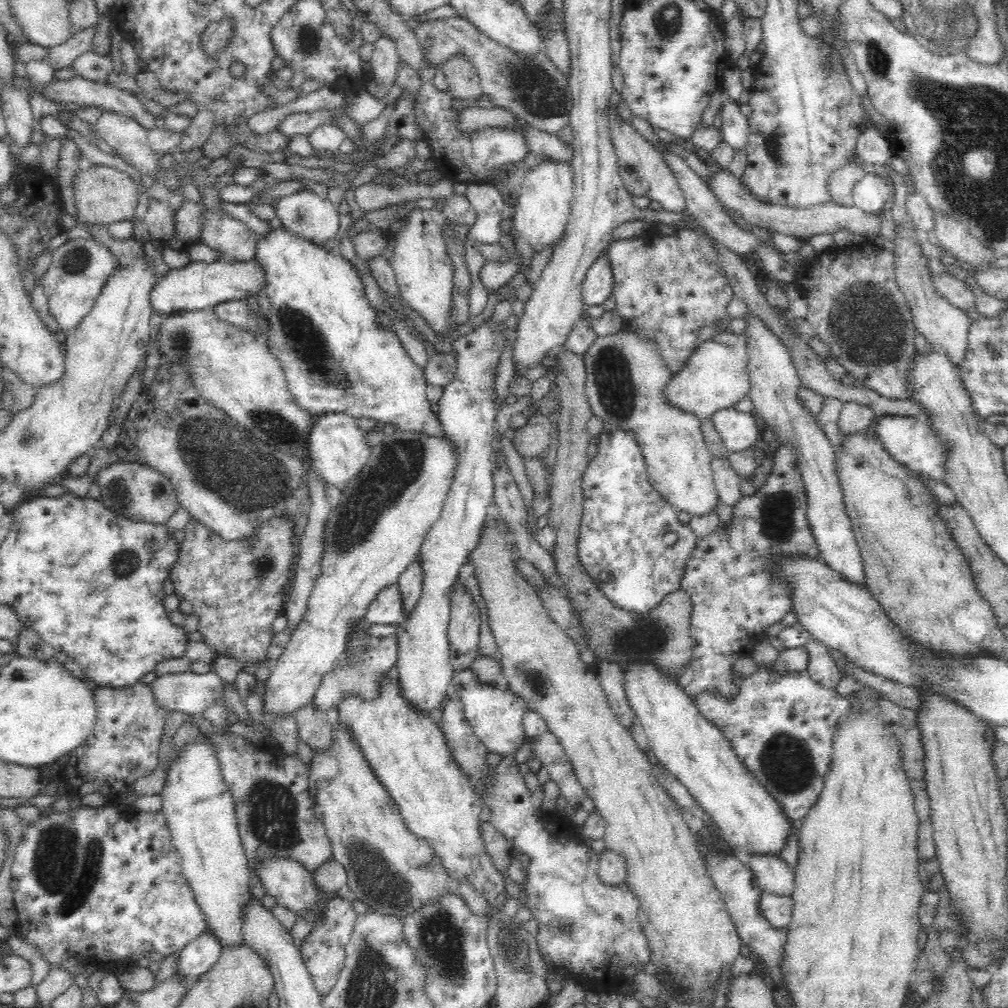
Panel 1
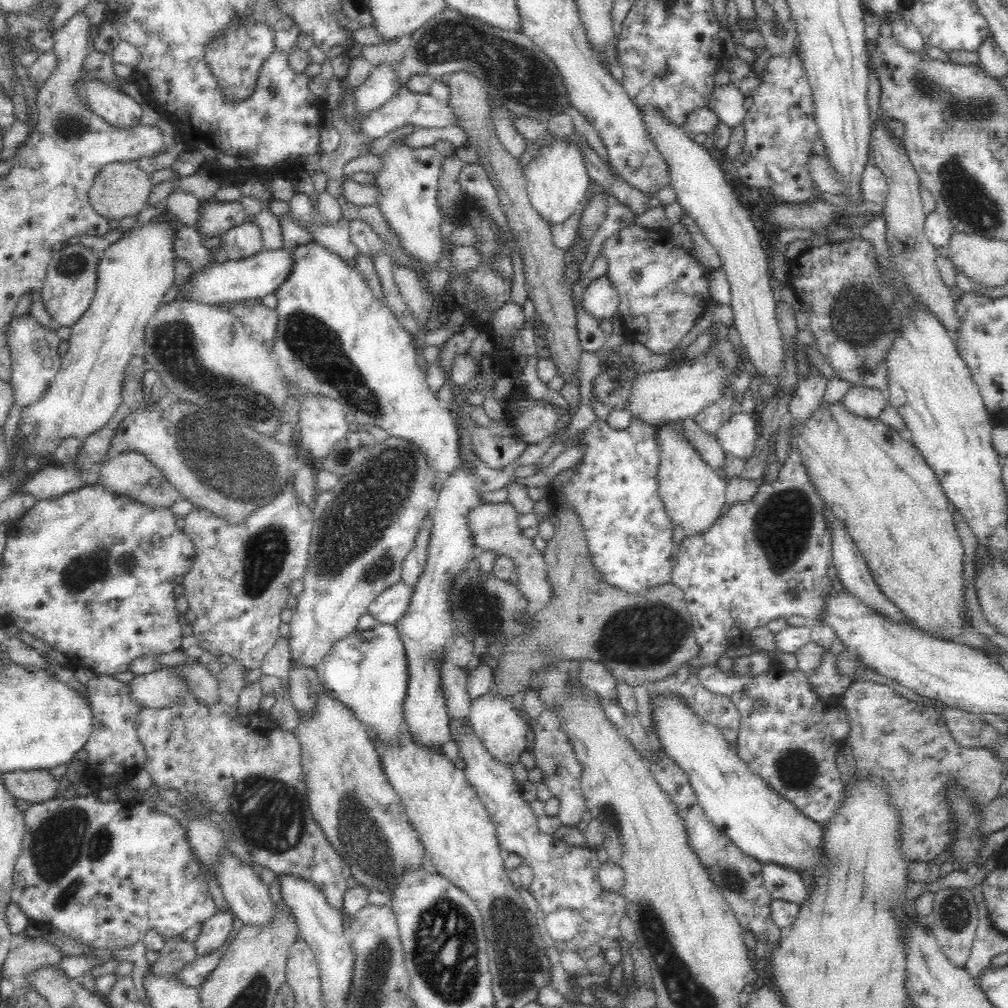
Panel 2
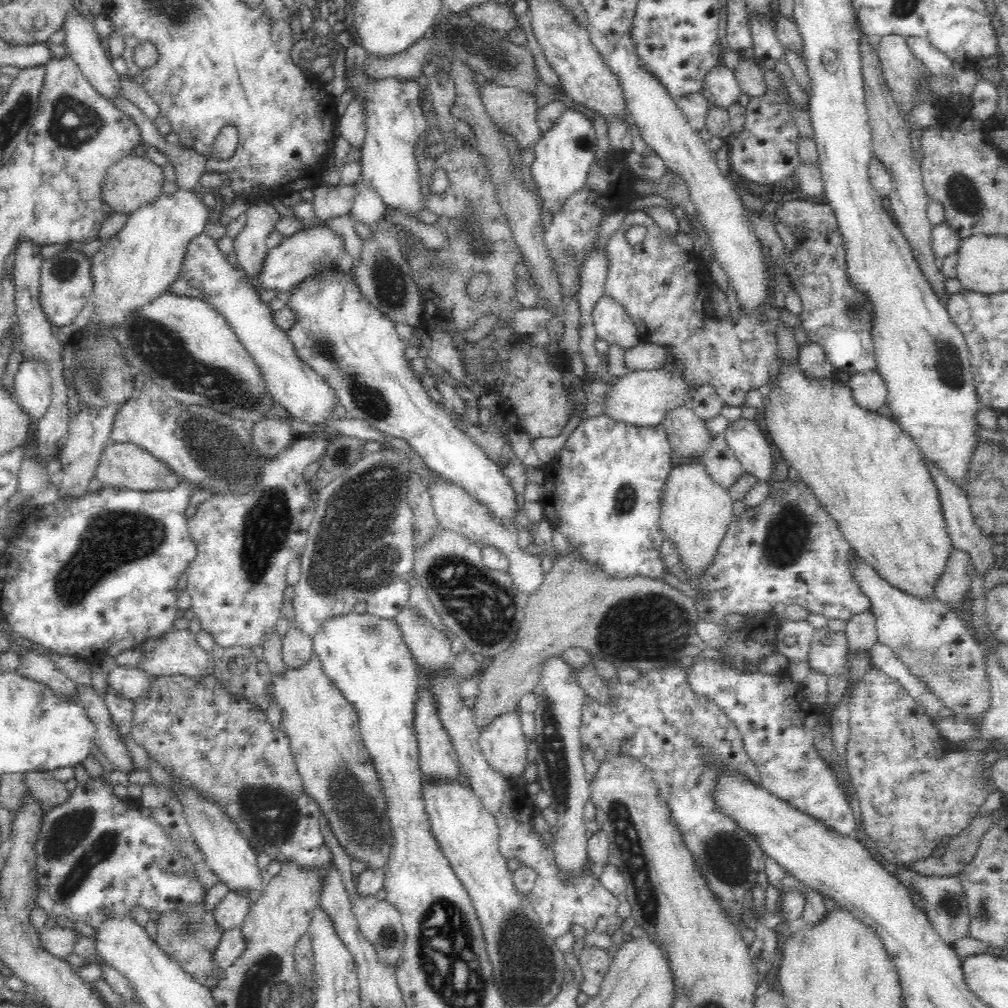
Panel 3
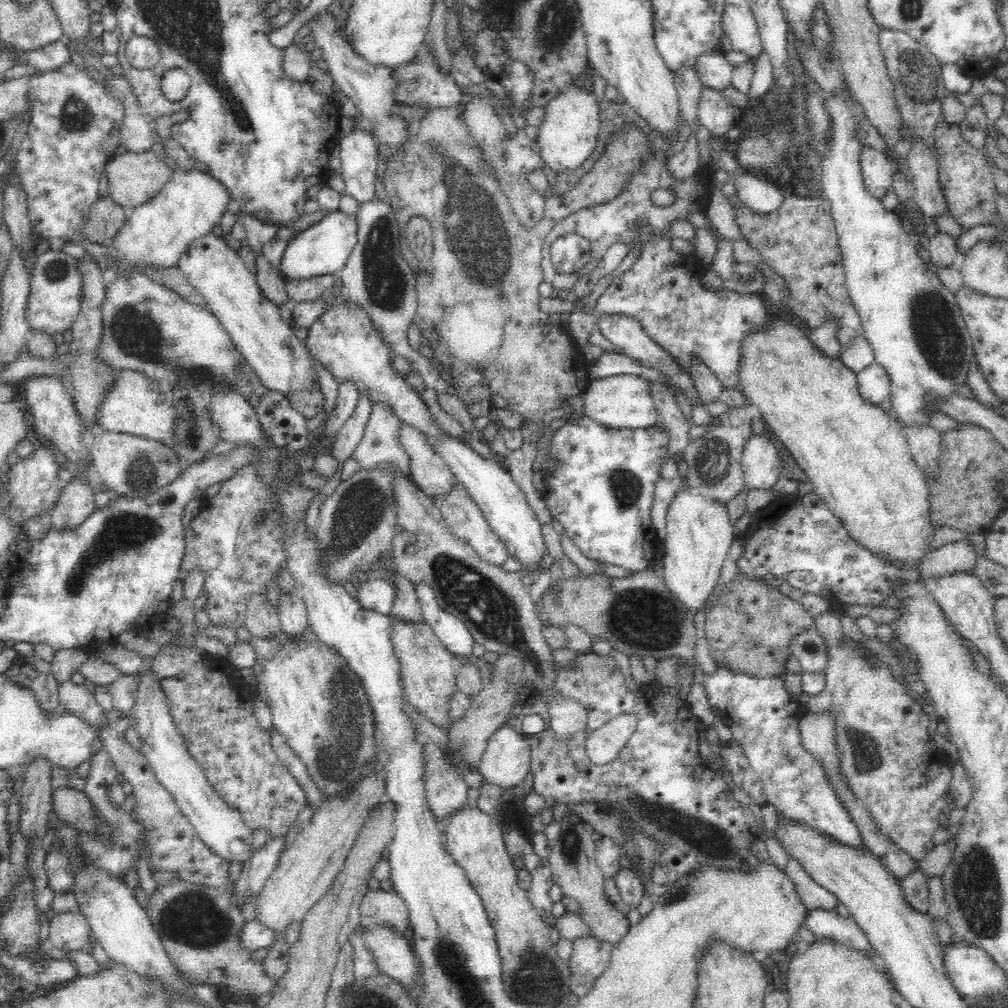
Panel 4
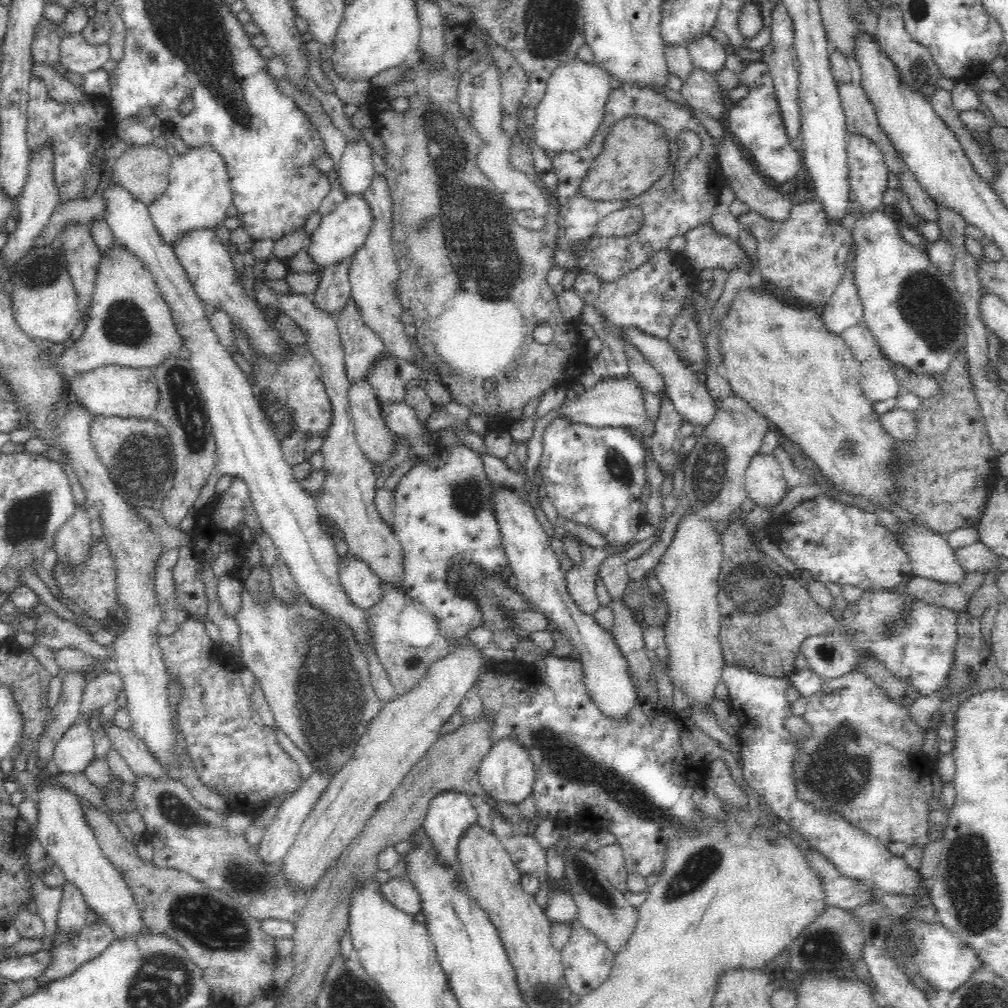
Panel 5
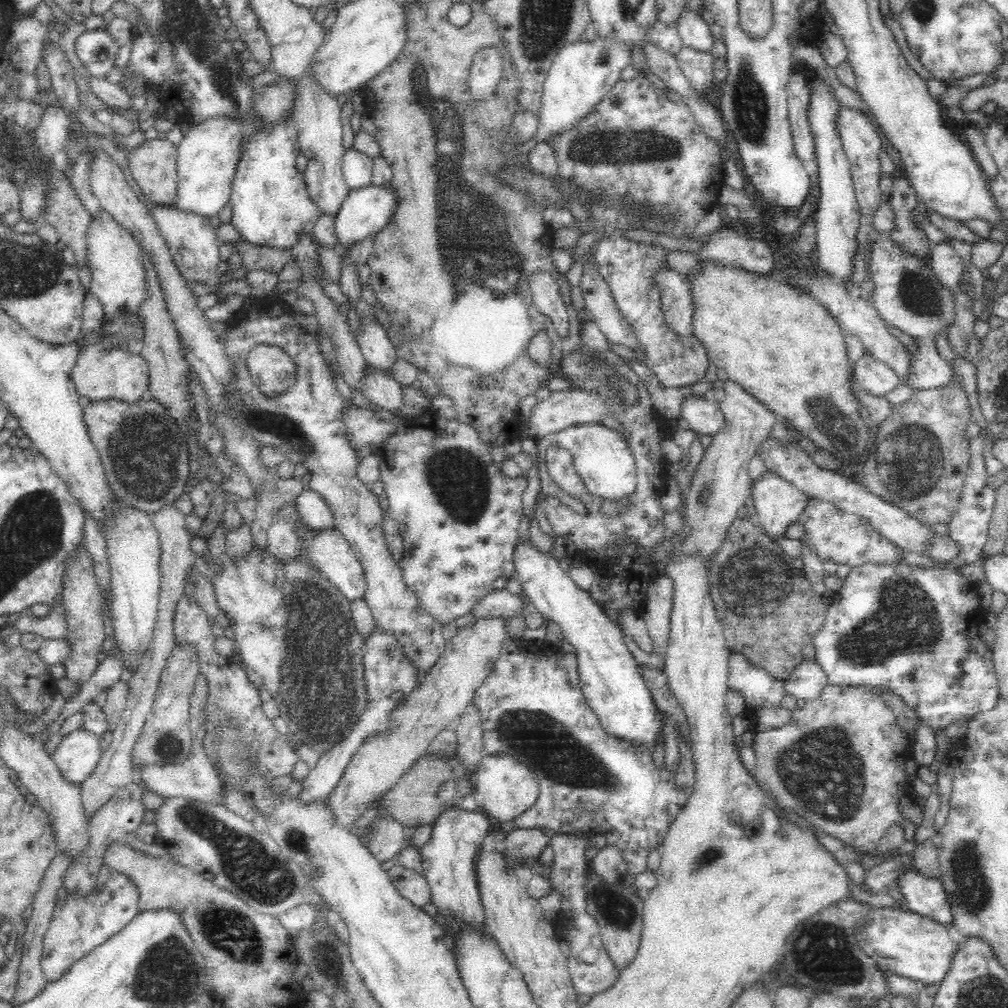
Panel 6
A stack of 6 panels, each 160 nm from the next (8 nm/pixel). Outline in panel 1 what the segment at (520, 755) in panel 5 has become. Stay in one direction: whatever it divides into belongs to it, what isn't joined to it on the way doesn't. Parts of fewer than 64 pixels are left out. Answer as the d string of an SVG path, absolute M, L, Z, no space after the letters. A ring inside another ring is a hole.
M471 668L453 671L450 686L453 687L453 690L458 691L458 697L462 697L466 720L488 753L495 752L503 757L517 755L519 749L529 742L528 735L530 733L523 724L523 716L528 708L523 699L512 690L499 689L494 684L478 682Z

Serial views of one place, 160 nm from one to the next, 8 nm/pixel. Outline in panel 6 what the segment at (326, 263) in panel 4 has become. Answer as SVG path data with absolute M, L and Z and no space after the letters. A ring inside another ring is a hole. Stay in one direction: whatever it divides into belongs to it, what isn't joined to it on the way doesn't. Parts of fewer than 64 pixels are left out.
M388 182L386 184L371 184L365 187L352 189L348 192L346 200L342 202L341 209L338 210L338 216L334 220L333 232L338 235L338 246L348 243L354 244L382 230L390 220L392 220L400 204L400 195L396 187Z

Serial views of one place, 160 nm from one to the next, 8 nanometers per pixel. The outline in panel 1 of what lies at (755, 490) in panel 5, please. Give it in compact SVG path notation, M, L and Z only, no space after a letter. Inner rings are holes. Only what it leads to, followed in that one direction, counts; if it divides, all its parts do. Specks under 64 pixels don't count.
M731 407L716 412L712 418L728 454L748 451L756 444L760 426L756 424L753 414Z

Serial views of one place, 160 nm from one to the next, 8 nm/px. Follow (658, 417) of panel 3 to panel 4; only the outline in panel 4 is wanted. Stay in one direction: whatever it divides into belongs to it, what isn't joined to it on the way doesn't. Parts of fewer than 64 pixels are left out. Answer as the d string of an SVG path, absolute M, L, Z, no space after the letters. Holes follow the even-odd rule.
M616 374L591 380L585 390L581 393L584 399L582 412L596 424L611 429L649 429L658 420L657 411L650 397L648 381L640 375Z

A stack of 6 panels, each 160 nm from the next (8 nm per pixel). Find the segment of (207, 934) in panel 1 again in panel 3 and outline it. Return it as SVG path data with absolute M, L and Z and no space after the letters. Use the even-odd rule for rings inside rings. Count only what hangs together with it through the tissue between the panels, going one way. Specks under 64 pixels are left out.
M229 890L228 894L220 900L220 904L215 907L217 922L223 930L237 928L246 919L250 906L255 898L249 890Z

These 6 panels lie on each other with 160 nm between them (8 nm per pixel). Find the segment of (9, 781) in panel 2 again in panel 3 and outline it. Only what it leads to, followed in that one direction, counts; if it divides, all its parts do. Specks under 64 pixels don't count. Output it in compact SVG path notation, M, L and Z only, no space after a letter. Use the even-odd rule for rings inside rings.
M48 771L26 773L24 780L26 789L44 804L45 812L66 804L72 796L66 789L66 784L58 782Z

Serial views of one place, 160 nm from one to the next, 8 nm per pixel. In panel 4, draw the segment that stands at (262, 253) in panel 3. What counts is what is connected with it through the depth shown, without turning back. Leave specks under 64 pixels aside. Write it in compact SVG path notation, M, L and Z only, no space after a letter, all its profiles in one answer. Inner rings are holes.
M254 255L256 260L256 280L259 289L262 294L278 308L294 308L295 300L288 297L288 291L286 291L285 281L265 260L263 255Z

